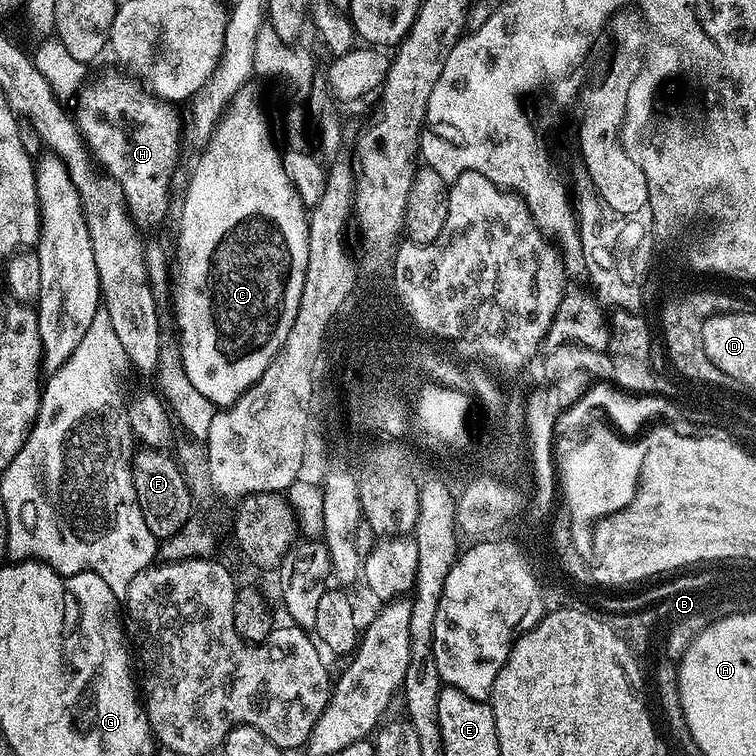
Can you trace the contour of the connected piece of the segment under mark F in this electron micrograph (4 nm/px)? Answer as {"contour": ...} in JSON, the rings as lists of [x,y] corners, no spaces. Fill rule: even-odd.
{"contour":[[[144,446],[131,455],[131,480],[134,482],[135,497],[138,498],[147,529],[160,542],[173,537],[189,523],[194,505],[194,497],[186,486],[179,464],[171,453],[166,453],[163,449]]]}

